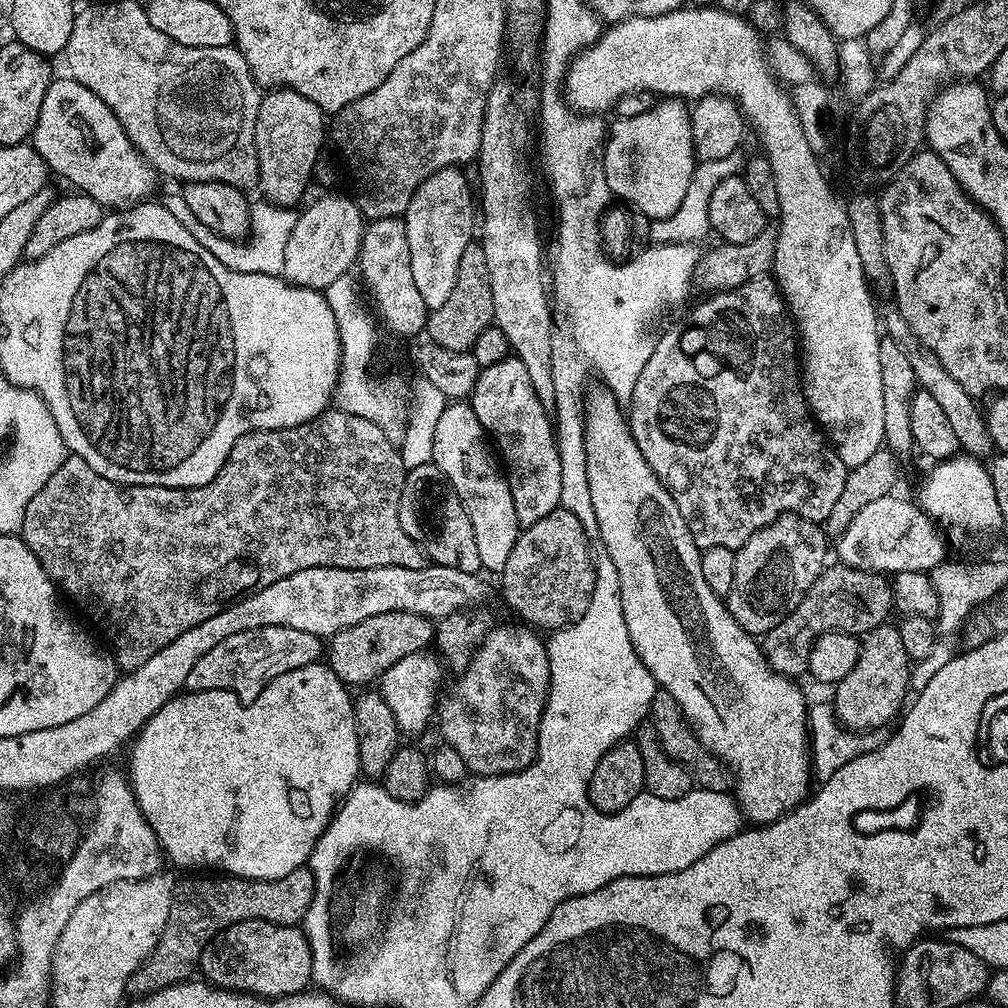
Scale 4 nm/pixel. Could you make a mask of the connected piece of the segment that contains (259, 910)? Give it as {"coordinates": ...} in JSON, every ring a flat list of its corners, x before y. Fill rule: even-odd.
{"coordinates":[[305,866,277,880,247,880,227,874,192,874,189,880,175,881,166,930,143,968,132,978,137,993,157,992,171,984,181,984,193,975,202,950,230,926,247,920,299,925,314,898,316,883,311,868]]}

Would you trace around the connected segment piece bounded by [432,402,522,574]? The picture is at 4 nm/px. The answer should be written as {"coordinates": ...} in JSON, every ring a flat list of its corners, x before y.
{"coordinates":[[450,402,442,410,442,418,438,418,438,427,434,429,432,463,442,470,458,494,470,518,470,526,474,526,481,569,485,573,499,574,510,559,510,550,514,550,514,542,522,529,518,514,514,514,514,498,510,494,507,475,487,443,484,427,482,422,478,422,478,414,474,414,471,403]]}

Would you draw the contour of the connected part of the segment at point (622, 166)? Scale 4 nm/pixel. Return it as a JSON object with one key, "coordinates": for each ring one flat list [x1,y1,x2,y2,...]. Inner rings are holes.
{"coordinates":[[664,98,651,107,645,107,642,114,616,118,613,121,604,141,604,173,613,197,617,201,625,200,620,201,625,205,633,204,631,207,647,216,649,221,661,220,674,214,674,210,682,206,682,198,690,186,690,178,698,163,690,134,692,118,689,105,679,98]]}

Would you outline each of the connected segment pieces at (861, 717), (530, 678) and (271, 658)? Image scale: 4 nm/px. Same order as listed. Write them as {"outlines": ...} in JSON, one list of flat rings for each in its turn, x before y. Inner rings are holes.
{"outlines":[[[890,622,880,624,863,635,858,662,854,669,838,685,832,703,837,718,851,731,872,732,880,730,903,709,910,684,912,661,903,649,902,636,897,625]],[[531,627,496,628,485,635,476,645,468,667,455,677,456,685,448,692,448,697,438,704,438,724,443,743,454,746,469,773,476,776,501,776,511,772,521,772,530,766,538,750,538,730,542,722,544,707,548,705,550,690,550,662,548,661,548,645,539,640]],[[262,626,254,630,242,630,242,634,230,634,230,638,218,642,214,650,202,654,202,658,194,662,184,687,190,692,226,690,247,702,253,700,274,678,307,664,317,663,321,656,321,637,306,630,296,630,290,626]]]}

